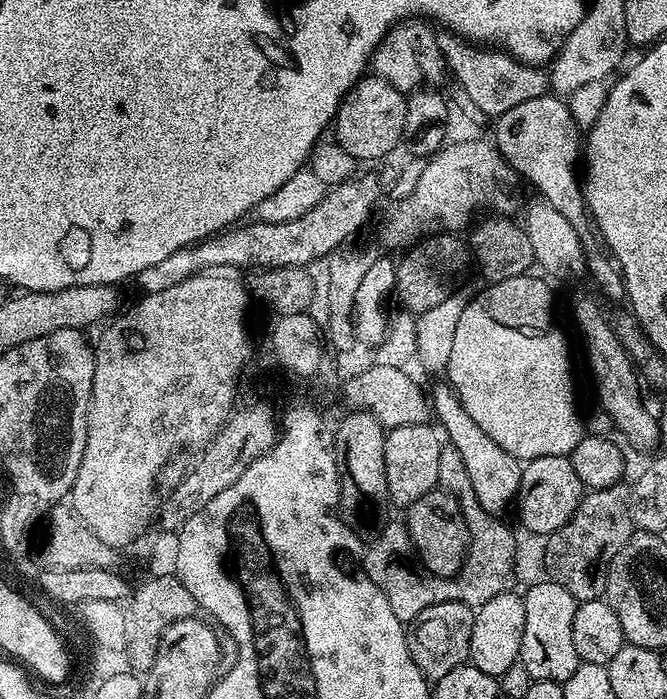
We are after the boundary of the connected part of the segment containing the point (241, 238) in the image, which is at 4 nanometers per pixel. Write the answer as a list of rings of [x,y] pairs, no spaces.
[[[362,174],[353,175],[343,184],[329,187],[322,200],[312,210],[302,214],[301,217],[294,218],[293,221],[278,222],[277,224],[245,223],[243,226],[233,227],[231,230],[225,230],[207,240],[202,240],[199,244],[192,245],[191,248],[174,250],[174,254],[162,258],[162,262],[157,262],[154,266],[146,266],[146,270],[142,270],[134,277],[134,284],[141,288],[141,293],[144,296],[149,296],[150,294],[162,294],[162,290],[171,290],[173,286],[186,282],[192,276],[203,276],[213,270],[232,270],[228,268],[259,270],[261,268],[312,266],[315,260],[323,261],[336,249],[345,247],[350,241],[348,239],[371,218],[372,211],[375,210],[379,200],[380,184],[374,177],[362,176]]]

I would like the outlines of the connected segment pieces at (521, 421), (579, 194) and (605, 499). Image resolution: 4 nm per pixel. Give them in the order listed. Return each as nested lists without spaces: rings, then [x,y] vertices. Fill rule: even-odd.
[[[525,274],[518,278],[506,278],[497,284],[489,283],[485,292],[477,291],[469,301],[462,318],[454,332],[454,346],[450,350],[450,358],[446,369],[447,383],[451,384],[456,397],[462,402],[466,414],[502,446],[511,456],[521,462],[527,462],[543,456],[568,456],[576,448],[582,435],[582,416],[576,413],[576,380],[572,377],[572,360],[568,357],[568,340],[562,329],[556,325],[556,316],[552,313],[552,292],[548,289],[547,279],[539,280],[536,274]]]
[[[545,93],[538,98],[530,98],[522,104],[504,112],[497,117],[496,137],[494,143],[496,148],[506,158],[509,166],[514,169],[521,179],[535,186],[537,192],[544,200],[550,202],[551,206],[573,227],[579,240],[588,240],[593,232],[590,217],[587,213],[587,204],[584,201],[583,187],[580,185],[578,175],[578,163],[582,154],[582,132],[573,118],[572,109],[565,99],[559,95]]]
[[[621,482],[589,491],[570,522],[546,537],[544,564],[548,567],[547,575],[562,586],[562,590],[570,590],[577,602],[597,599],[603,593],[610,562],[633,534],[632,492],[626,485]]]

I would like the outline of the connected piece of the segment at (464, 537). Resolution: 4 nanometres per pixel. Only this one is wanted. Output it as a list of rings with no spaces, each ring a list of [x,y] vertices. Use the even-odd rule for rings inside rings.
[[[433,490],[418,498],[418,502],[407,505],[406,512],[409,538],[420,563],[439,578],[455,576],[468,553],[468,523],[459,500],[455,500],[449,492]]]

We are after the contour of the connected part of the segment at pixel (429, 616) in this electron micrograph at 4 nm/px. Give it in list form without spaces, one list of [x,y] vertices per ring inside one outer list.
[[[457,600],[438,602],[434,606],[426,606],[411,621],[407,629],[408,649],[414,666],[422,673],[425,680],[435,682],[442,678],[442,674],[450,674],[459,664],[468,660],[468,646],[470,634],[474,626],[474,609]]]

